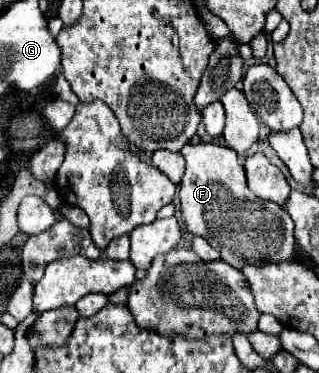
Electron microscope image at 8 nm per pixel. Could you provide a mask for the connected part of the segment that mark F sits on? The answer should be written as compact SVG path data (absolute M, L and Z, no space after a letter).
M188 143L180 153L186 159L186 171L180 179L178 197L180 213L190 235L206 239L212 247L216 243L222 259L236 269L242 269L246 263L292 261L296 239L288 211L250 193L244 165L234 149L218 143Z

